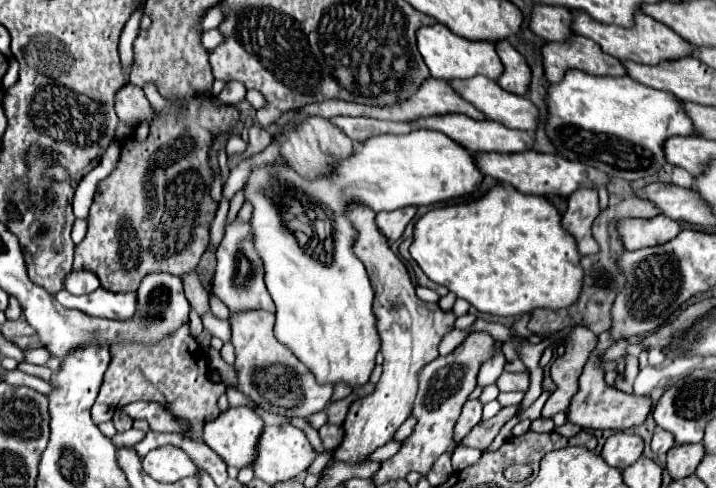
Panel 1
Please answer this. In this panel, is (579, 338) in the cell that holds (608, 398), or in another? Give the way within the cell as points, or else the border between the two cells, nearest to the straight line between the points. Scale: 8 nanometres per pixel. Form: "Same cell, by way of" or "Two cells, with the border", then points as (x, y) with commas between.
Two cells, with the border (567, 411), (572, 403), (572, 398), (578, 393), (580, 376), (588, 358), (591, 356), (592, 350), (596, 347), (597, 337)

